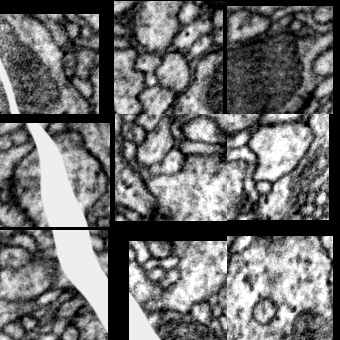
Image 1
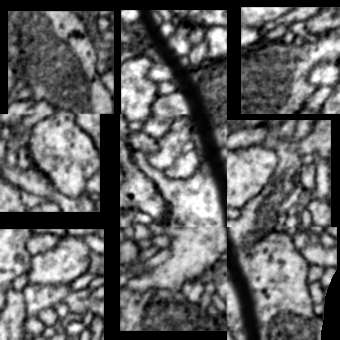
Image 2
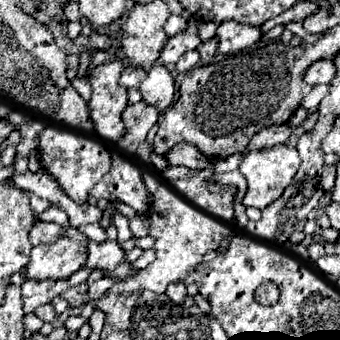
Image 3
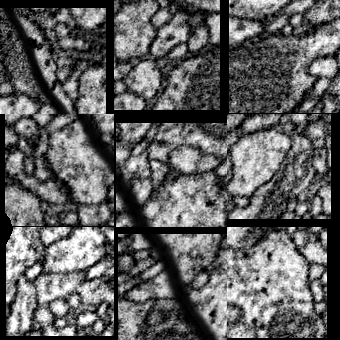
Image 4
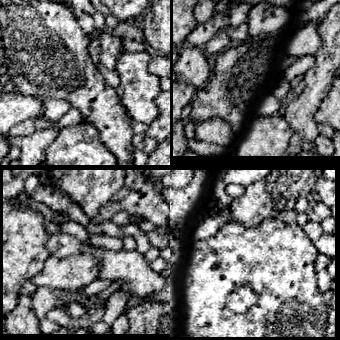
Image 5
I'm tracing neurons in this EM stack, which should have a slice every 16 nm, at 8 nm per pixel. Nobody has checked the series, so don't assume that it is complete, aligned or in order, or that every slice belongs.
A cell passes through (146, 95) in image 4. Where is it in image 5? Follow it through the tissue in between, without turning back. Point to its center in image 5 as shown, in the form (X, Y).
(191, 68)

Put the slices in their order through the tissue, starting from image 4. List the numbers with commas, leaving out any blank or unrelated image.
4, 2, 3, 1, 5

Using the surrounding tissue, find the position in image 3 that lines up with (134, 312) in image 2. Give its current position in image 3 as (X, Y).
(120, 317)

